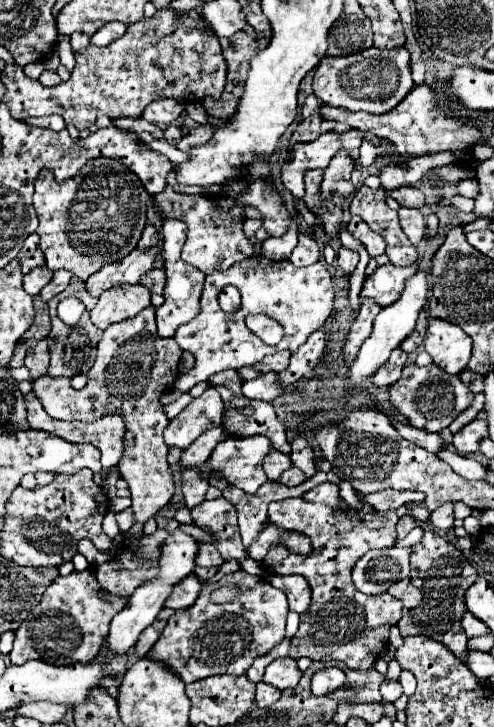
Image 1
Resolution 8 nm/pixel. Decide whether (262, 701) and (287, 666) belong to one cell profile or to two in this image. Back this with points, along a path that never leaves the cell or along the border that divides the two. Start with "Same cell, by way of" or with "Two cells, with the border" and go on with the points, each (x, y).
Two cells, with the border (263, 681), (267, 684), (270, 684), (271, 686), (275, 686), (275, 688), (278, 688), (282, 691)

